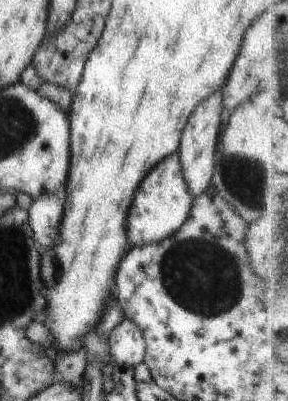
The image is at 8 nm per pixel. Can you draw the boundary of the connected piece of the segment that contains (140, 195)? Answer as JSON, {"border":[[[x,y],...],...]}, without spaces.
{"border":[[[173,152],[165,158],[161,158],[161,162],[157,162],[153,166],[153,170],[149,170],[149,174],[145,174],[145,178],[139,182],[139,186],[133,194],[133,204],[129,206],[129,214],[127,214],[127,222],[125,222],[125,232],[129,236],[127,238],[129,244],[131,246],[151,244],[173,234],[188,218],[192,198],[182,177],[177,154]]]}

